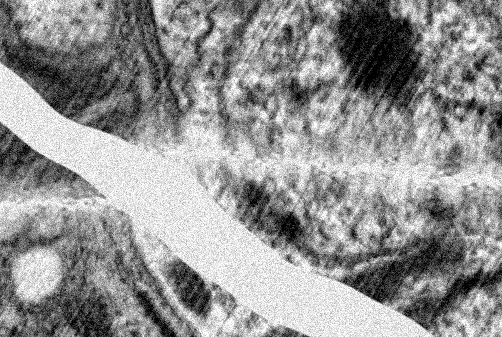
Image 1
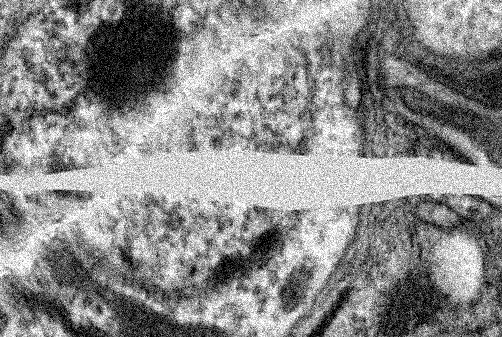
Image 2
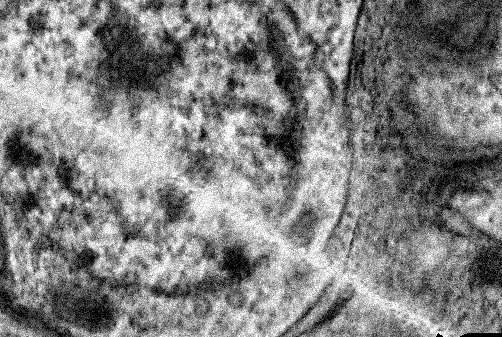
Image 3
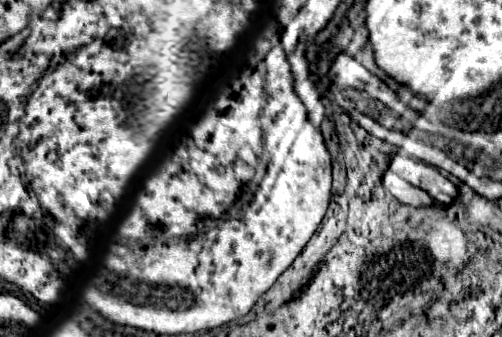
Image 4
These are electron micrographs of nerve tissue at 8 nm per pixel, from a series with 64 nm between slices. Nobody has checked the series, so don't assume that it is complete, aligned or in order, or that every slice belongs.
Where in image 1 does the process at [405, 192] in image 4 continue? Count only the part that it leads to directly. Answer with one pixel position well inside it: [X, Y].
[50, 226]

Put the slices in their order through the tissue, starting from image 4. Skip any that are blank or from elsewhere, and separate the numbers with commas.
4, 2, 1, 3

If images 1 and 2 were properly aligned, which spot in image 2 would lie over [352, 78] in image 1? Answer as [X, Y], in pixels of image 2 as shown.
[160, 83]

